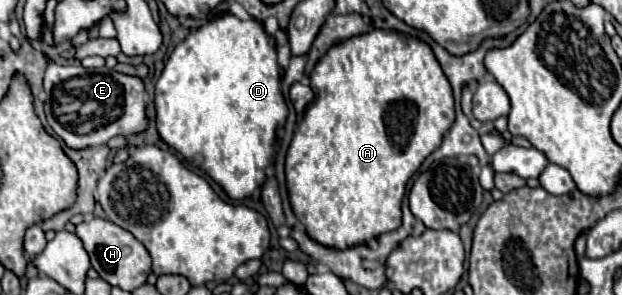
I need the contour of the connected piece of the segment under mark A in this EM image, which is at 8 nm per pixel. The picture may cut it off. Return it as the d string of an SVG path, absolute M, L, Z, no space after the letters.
M371 30L353 38L347 38L343 42L333 44L325 56L319 58L319 62L315 64L311 76L311 90L315 92L315 100L309 104L303 122L297 126L295 136L289 144L287 150L287 160L285 160L285 174L287 174L287 188L289 188L289 198L291 198L291 206L293 212L297 216L297 220L305 226L307 234L321 242L323 246L337 246L337 248L345 248L345 246L355 246L361 244L369 238L375 238L383 232L395 230L397 226L401 226L401 198L405 194L405 186L409 182L409 178L419 170L419 166L423 164L423 160L441 146L443 134L451 128L451 124L455 122L455 110L453 110L453 92L449 86L449 80L445 78L433 50L429 44L415 40L413 36L401 36L399 32L393 30Z

